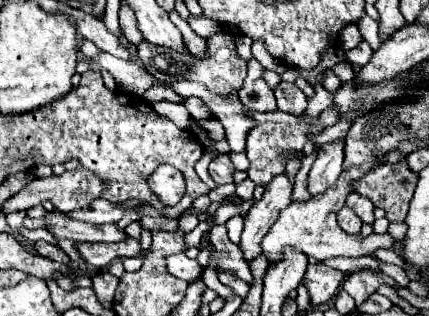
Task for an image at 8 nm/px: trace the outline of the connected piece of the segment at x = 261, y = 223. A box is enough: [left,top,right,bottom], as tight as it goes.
[239,172,293,262]

